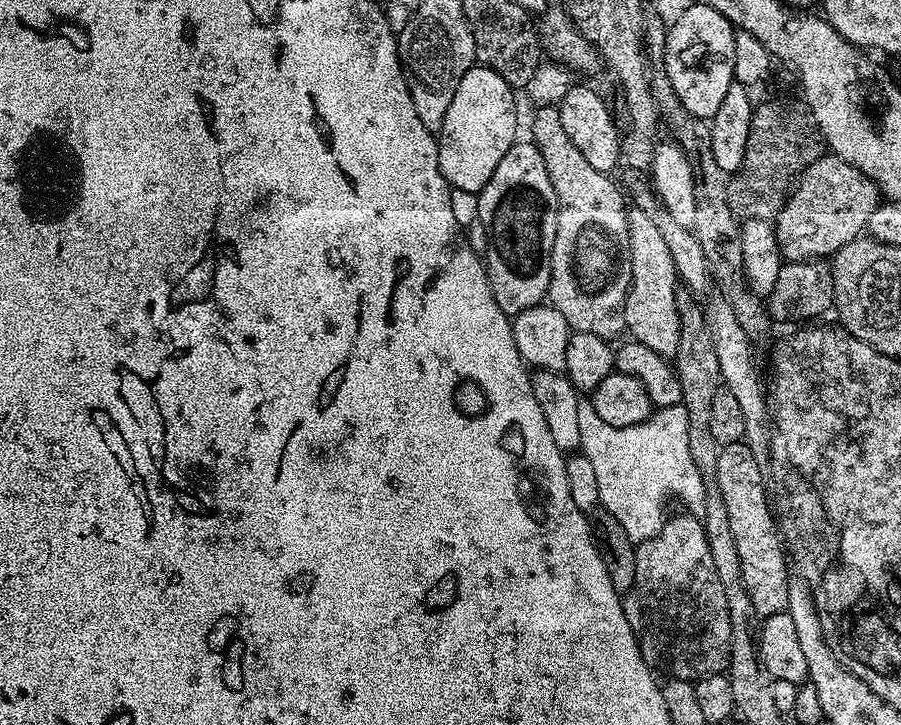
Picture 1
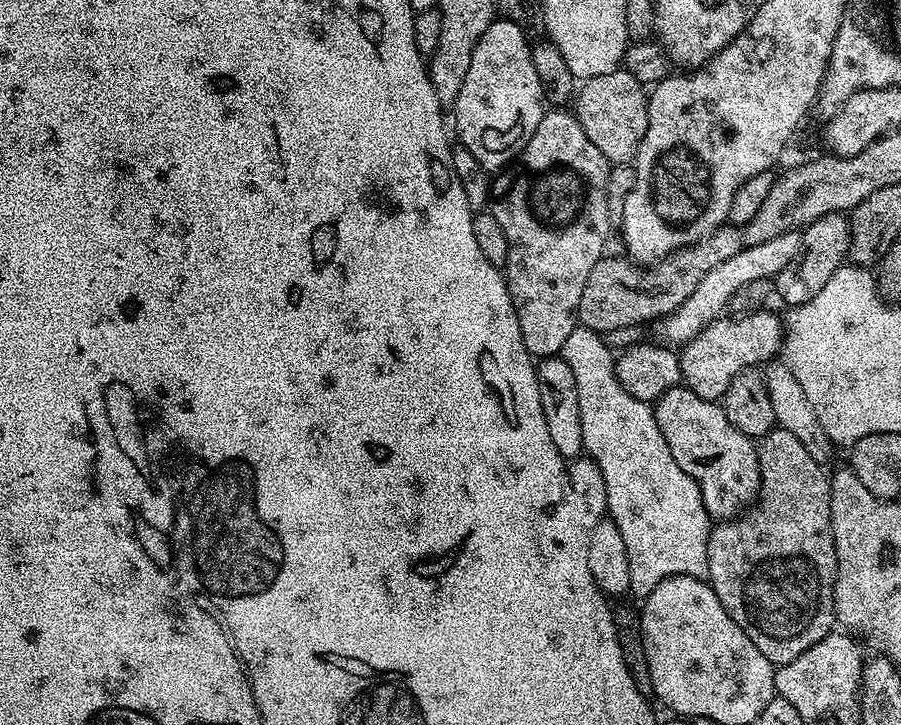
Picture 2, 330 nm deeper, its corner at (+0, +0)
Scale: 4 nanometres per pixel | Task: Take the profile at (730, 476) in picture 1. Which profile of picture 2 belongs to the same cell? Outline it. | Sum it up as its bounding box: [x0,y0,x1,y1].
[706,426,836,666]

